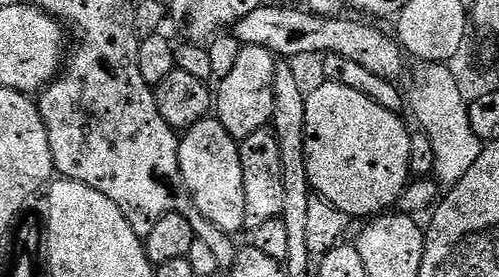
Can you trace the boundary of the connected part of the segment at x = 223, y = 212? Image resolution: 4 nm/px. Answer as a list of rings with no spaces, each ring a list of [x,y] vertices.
[[[210,116],[180,135],[179,168],[196,212],[225,234],[245,230],[245,184],[241,148],[226,123]]]

